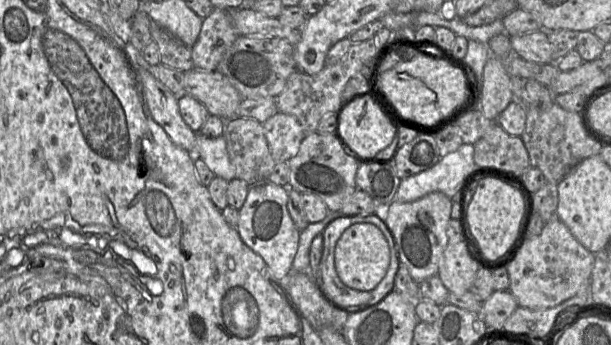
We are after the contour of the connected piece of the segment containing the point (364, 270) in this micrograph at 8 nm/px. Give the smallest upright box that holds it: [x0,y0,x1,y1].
[335,223,390,291]

